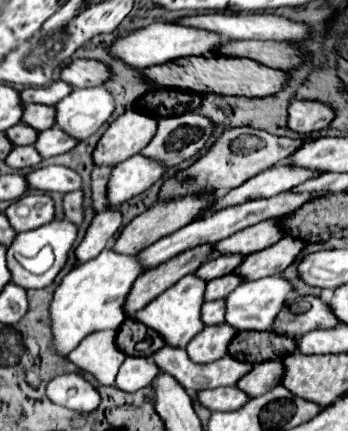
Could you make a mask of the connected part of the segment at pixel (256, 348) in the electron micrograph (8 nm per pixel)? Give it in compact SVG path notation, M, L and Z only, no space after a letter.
M240 331L228 347L228 353L246 363L284 359L296 351L296 339L276 331Z

